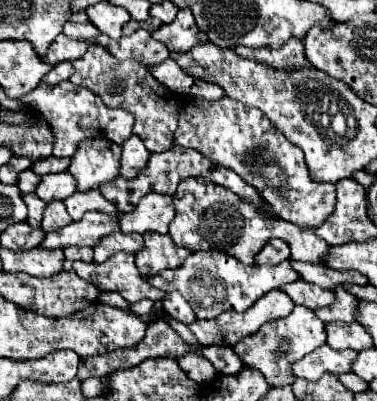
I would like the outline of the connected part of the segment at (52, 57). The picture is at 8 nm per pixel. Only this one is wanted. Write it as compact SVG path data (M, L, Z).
M60 34L48 48L46 56L42 58L44 62L48 64L58 64L58 62L64 62L64 60L76 60L76 58L82 58L82 54L86 54L88 46L96 44L98 40L94 42L78 42L74 38L66 38L64 34Z

